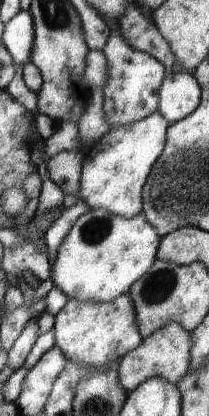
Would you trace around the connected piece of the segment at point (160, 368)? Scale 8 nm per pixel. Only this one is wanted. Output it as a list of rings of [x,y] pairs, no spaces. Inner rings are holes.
[[[175,322],[158,329],[153,335],[146,337],[133,351],[126,353],[115,367],[117,381],[125,391],[137,389],[144,381],[154,377],[160,377],[176,385],[189,370],[189,349],[191,349],[191,335],[181,329],[181,325]]]

